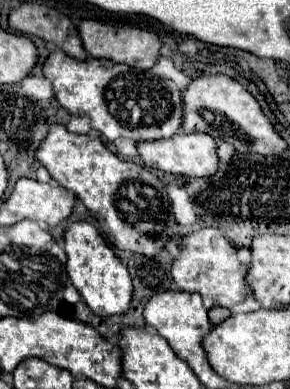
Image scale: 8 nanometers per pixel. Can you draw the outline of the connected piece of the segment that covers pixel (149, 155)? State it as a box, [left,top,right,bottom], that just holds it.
[136,133,218,177]

